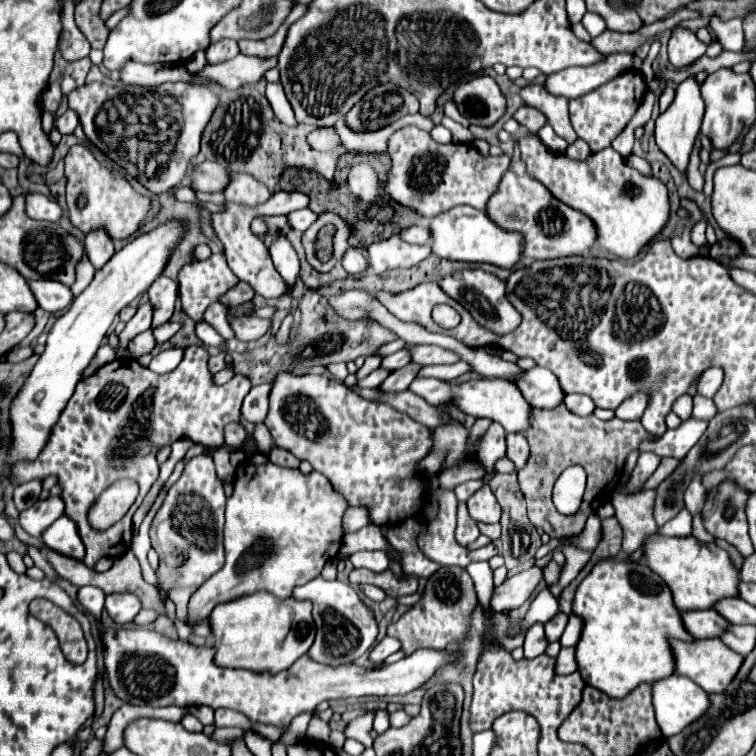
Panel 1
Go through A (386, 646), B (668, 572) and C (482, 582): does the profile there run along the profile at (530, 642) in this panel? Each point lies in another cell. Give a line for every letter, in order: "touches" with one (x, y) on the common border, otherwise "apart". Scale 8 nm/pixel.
A: apart
B: apart
C: apart

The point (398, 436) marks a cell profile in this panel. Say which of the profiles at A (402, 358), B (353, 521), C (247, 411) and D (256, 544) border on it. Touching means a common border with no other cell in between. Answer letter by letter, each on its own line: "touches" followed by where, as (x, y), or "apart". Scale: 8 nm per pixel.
A: apart
B: touches (366, 507)
C: touches (268, 402)
D: touches (332, 485)

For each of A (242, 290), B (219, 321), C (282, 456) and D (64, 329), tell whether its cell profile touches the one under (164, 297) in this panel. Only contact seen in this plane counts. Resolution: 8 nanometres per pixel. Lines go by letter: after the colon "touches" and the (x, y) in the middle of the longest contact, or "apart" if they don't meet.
A: apart
B: apart
C: apart
D: touches (153, 282)

